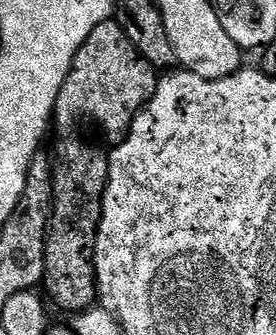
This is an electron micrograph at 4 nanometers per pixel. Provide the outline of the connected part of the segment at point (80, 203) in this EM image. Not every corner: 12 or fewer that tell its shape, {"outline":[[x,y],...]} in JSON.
{"outline":[[115,19],[62,83],[42,289],[69,314],[98,301],[96,232],[108,153],[127,134],[157,70]]}

